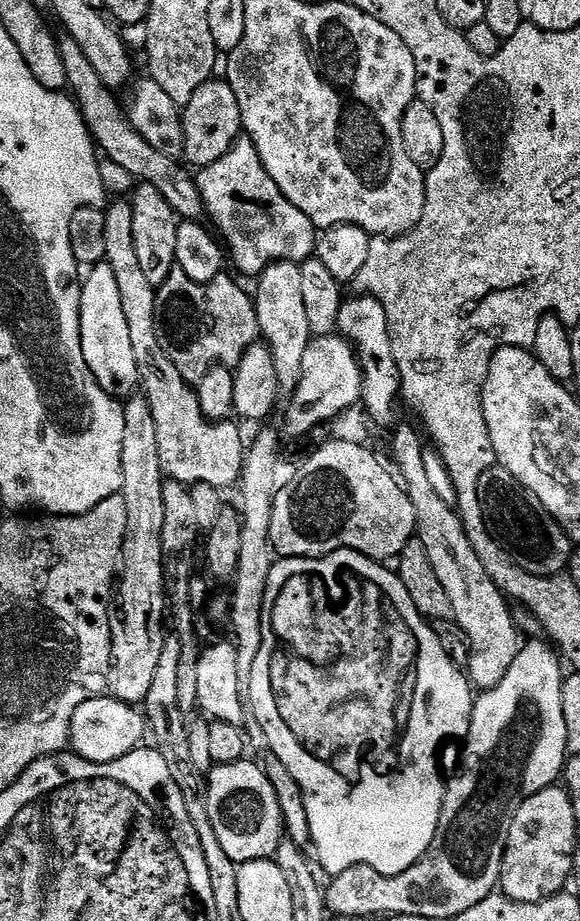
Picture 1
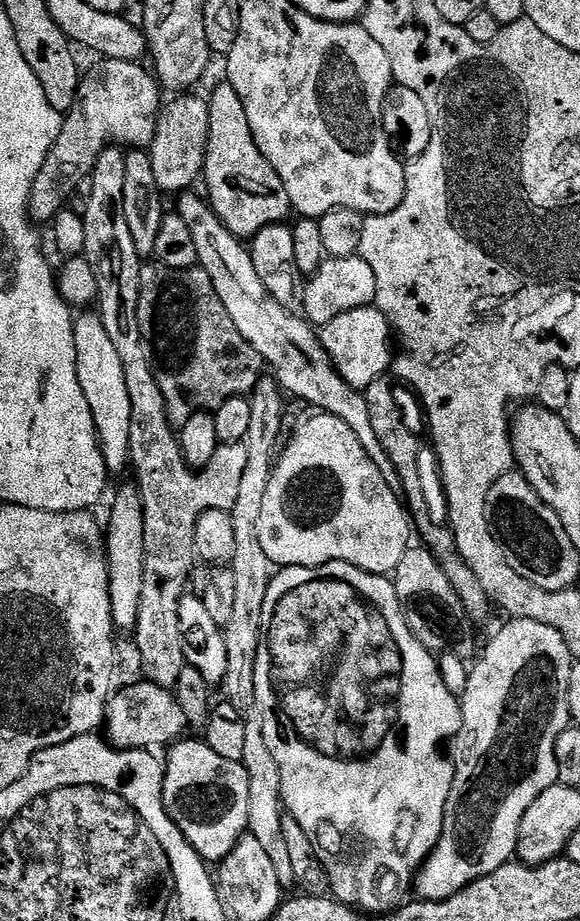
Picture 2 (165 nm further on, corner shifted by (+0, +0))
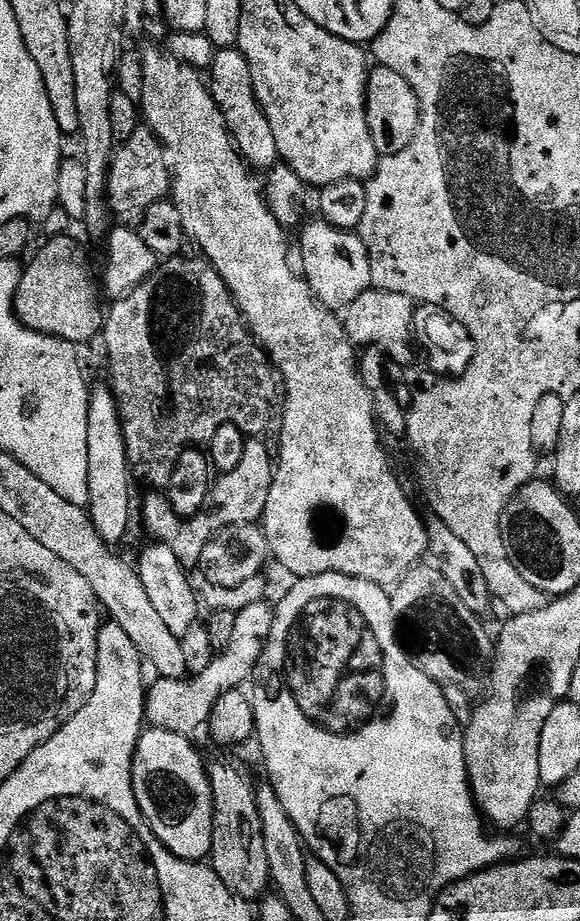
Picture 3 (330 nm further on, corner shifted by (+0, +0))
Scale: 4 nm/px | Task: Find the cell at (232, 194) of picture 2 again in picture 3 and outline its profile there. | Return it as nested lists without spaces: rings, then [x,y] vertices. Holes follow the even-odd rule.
[[[239,47],[221,48],[215,53],[212,65],[206,72],[206,83],[217,110],[227,122],[229,132],[232,133],[236,151],[253,169],[272,168],[278,160],[274,134],[270,131],[270,122],[266,122],[266,116],[262,114],[262,108],[254,94],[250,68],[246,66],[246,60]]]

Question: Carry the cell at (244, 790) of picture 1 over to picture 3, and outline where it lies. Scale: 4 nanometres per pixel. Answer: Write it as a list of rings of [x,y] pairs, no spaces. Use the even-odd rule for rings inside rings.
[[[149,727],[141,732],[140,741],[132,759],[132,785],[138,806],[159,840],[178,858],[204,862],[212,855],[214,798],[206,760],[200,757],[199,750],[192,743],[189,737],[174,734],[165,728]]]

